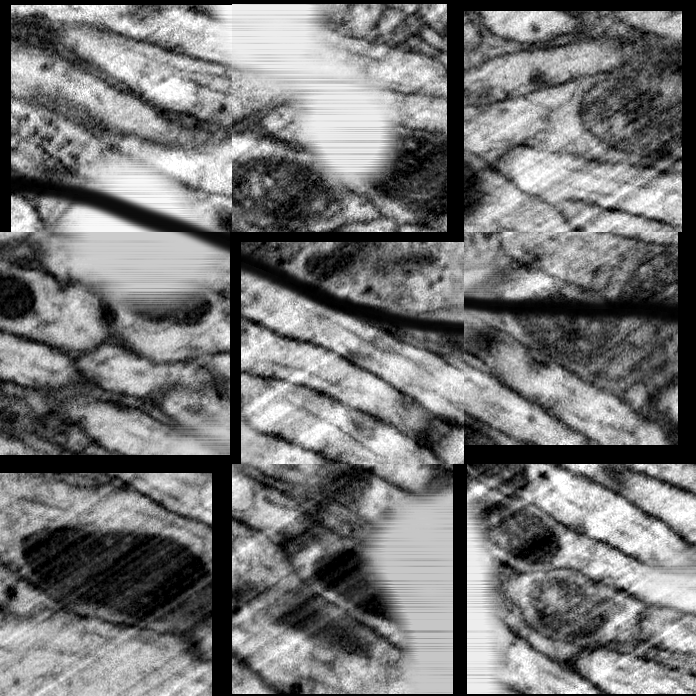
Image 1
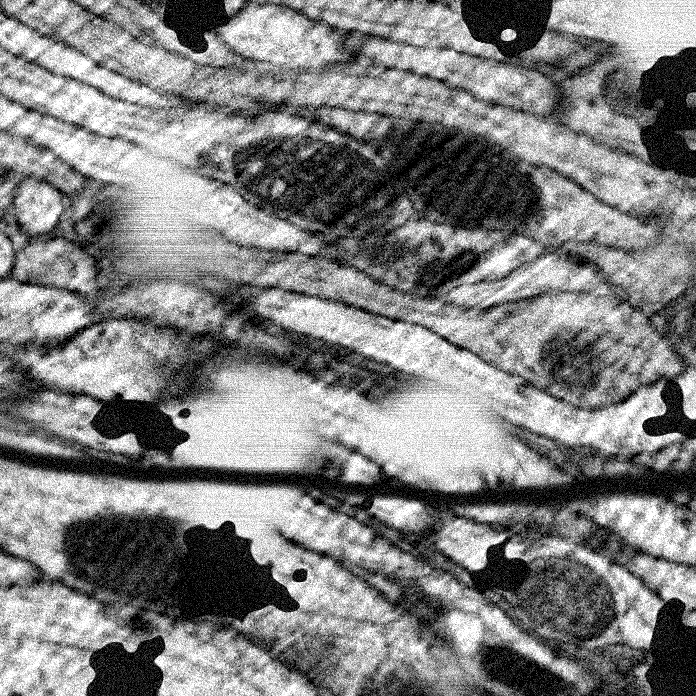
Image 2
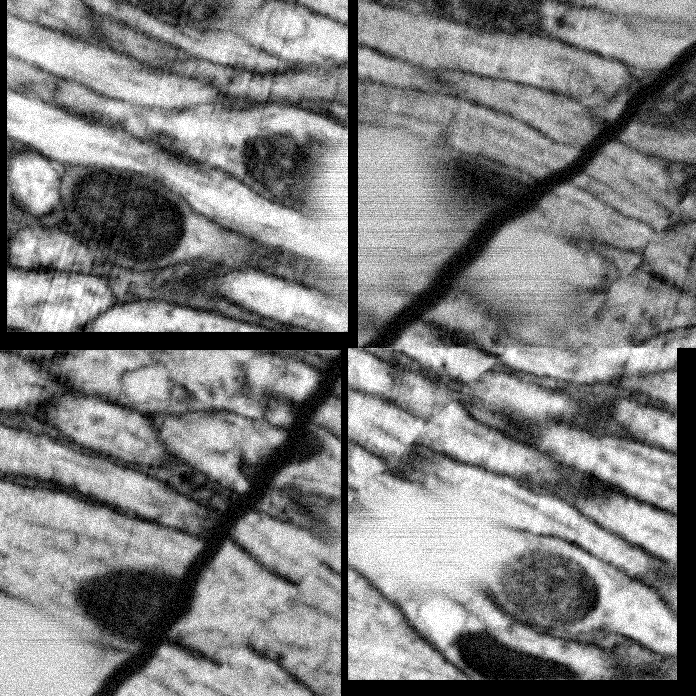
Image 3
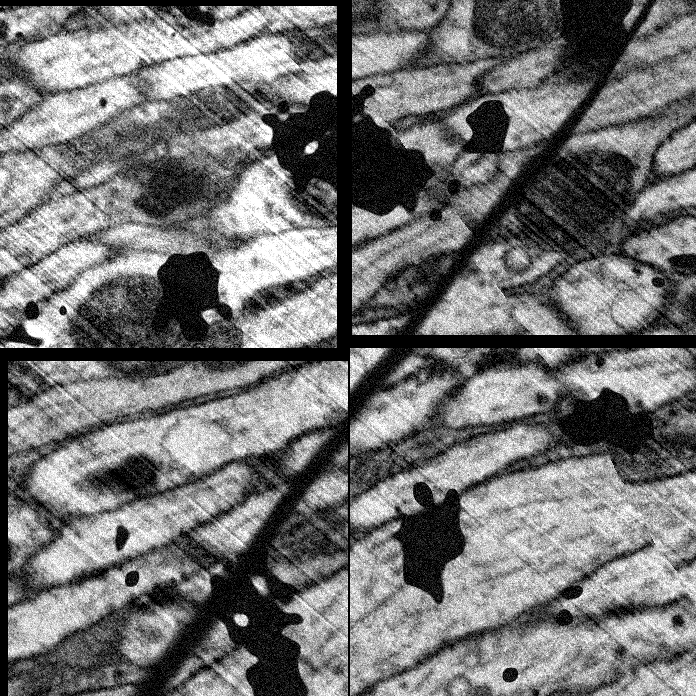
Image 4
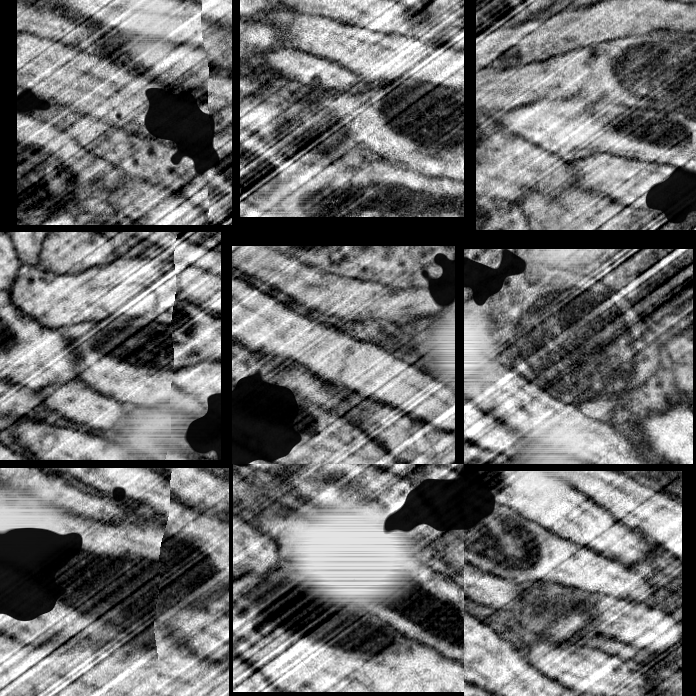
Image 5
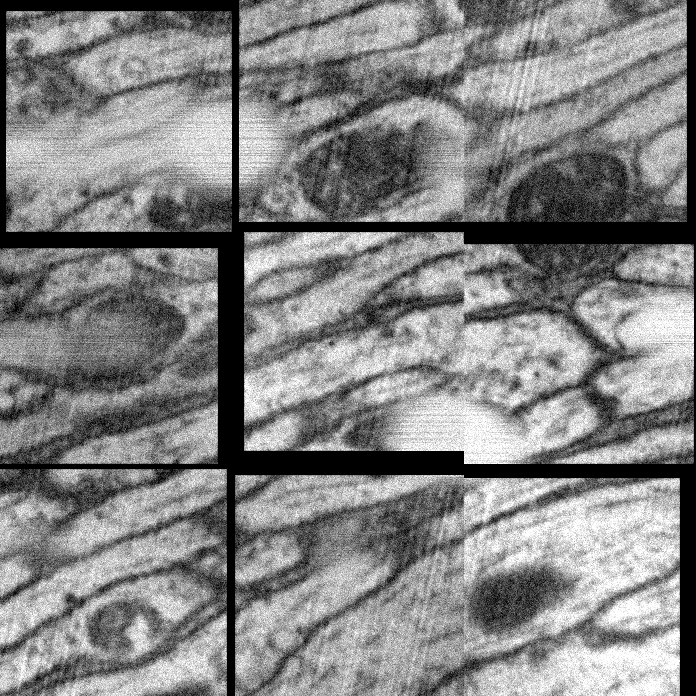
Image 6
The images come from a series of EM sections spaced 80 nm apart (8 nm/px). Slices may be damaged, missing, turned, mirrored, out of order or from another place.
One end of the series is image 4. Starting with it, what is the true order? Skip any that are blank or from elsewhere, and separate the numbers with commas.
4, 6, 3, 2, 1, 5

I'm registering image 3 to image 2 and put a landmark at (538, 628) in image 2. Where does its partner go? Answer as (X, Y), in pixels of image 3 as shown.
(522, 616)

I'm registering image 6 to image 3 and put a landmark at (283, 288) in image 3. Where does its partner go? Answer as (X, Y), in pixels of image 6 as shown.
(434, 265)

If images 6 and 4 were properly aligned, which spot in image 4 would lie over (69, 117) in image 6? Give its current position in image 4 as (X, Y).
(49, 103)

